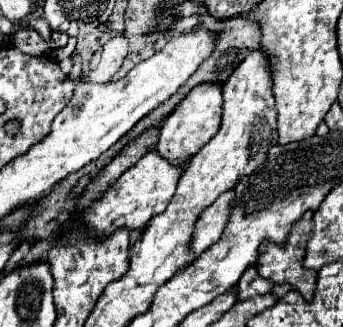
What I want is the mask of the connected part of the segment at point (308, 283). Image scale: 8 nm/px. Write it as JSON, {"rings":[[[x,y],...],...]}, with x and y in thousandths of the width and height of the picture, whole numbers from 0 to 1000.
{"rings":[[[895,645],[843,706],[843,725],[837,725],[837,743],[825,749],[796,749],[787,740],[767,740],[758,752],[758,786],[752,795],[749,823],[755,841],[767,841],[773,853],[790,853],[796,865],[848,865],[860,890],[883,896],[883,908],[895,920],[913,914],[913,890],[918,890],[918,859],[924,859],[924,829],[895,829],[883,817],[883,792],[889,792],[889,749],[895,749],[895,731],[907,719],[907,670],[913,670],[913,645]]]}

